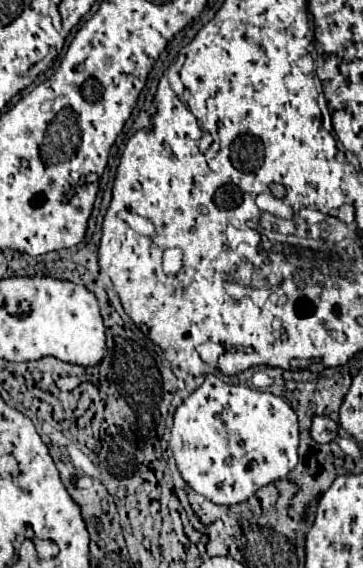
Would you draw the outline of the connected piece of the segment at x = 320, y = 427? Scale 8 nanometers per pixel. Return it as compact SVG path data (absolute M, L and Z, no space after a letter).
M313 417L311 423L311 437L317 443L329 443L337 439L337 423L331 417Z

